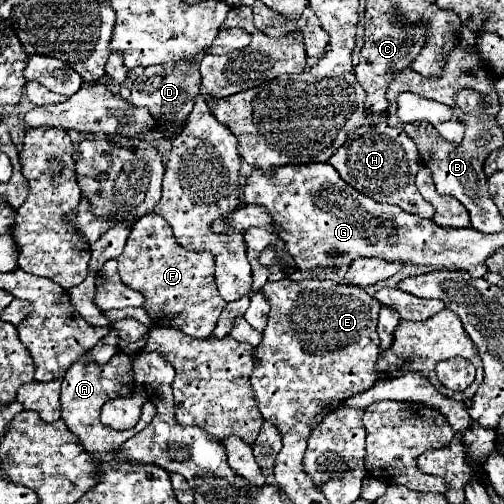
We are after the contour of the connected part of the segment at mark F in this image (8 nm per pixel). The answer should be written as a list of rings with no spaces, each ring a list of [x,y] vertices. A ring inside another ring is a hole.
[[[158,214],[144,216],[132,226],[126,248],[124,248],[122,256],[118,258],[118,274],[128,288],[138,290],[146,298],[144,310],[150,314],[154,324],[178,328],[192,338],[208,338],[212,332],[212,326],[216,326],[216,320],[218,320],[222,308],[226,306],[226,302],[218,294],[216,282],[214,282],[214,256],[210,252],[190,252],[190,250],[182,248],[176,242],[176,238],[172,236],[170,224]]]

